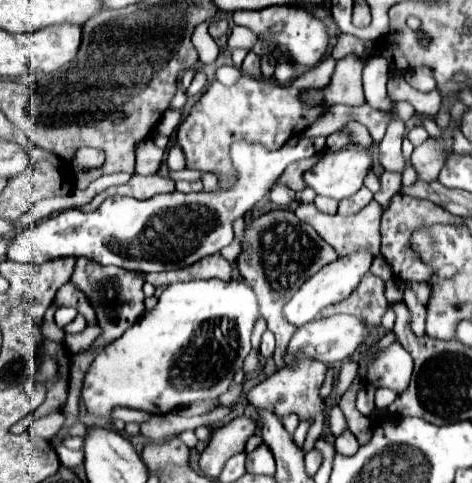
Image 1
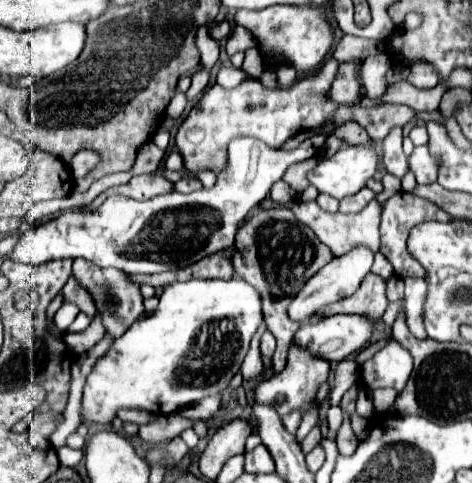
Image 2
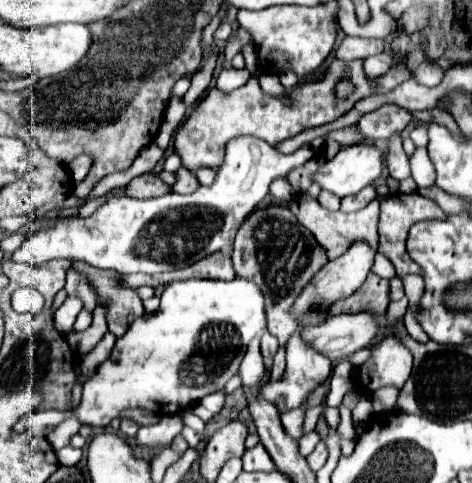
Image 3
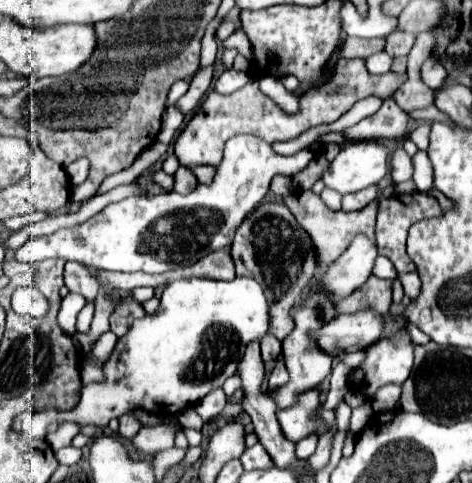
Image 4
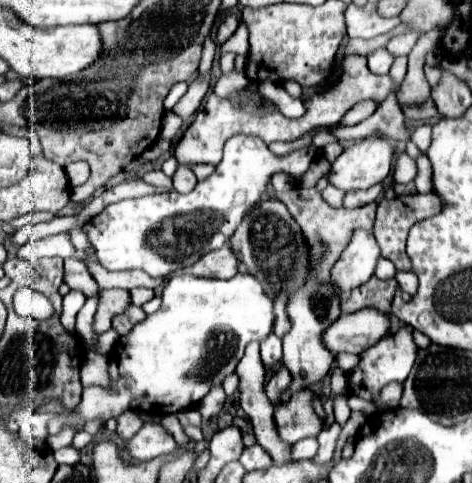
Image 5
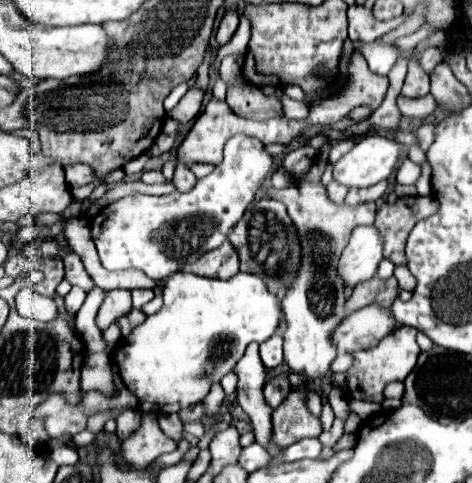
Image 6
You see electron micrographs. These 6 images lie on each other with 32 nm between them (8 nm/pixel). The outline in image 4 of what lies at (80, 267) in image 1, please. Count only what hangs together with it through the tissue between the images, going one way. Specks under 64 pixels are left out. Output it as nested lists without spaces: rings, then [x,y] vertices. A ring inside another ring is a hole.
[[[128,294],[126,300],[124,300],[124,304],[112,314],[112,318],[110,318],[110,328],[112,328],[112,332],[114,332],[116,336],[124,336],[124,334],[130,330],[132,322],[138,320],[138,318],[144,318],[144,316],[146,316],[144,308]]]

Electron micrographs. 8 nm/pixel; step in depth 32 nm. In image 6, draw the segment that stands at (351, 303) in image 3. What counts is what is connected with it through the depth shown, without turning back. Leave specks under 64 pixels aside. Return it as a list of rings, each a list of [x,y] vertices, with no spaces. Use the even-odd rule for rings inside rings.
[[[374,276],[372,280],[366,280],[364,284],[356,284],[352,290],[352,296],[348,298],[348,310],[354,312],[362,306],[368,304],[380,304],[380,306],[392,306],[392,302],[398,296],[398,282],[396,278],[378,278]]]

